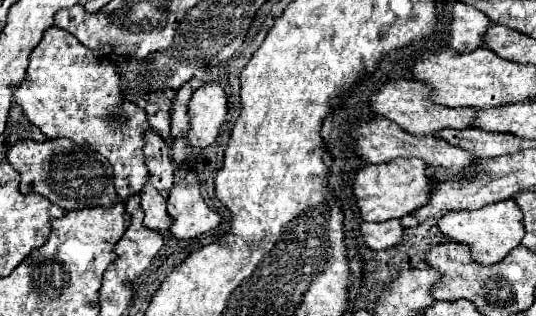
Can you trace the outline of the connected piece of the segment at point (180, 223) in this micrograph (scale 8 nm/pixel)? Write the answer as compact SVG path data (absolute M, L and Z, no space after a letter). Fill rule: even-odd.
M177 171L171 189L161 191L167 199L167 213L173 219L169 231L177 239L199 237L219 225L219 215L207 207L199 193L197 175L193 171Z

